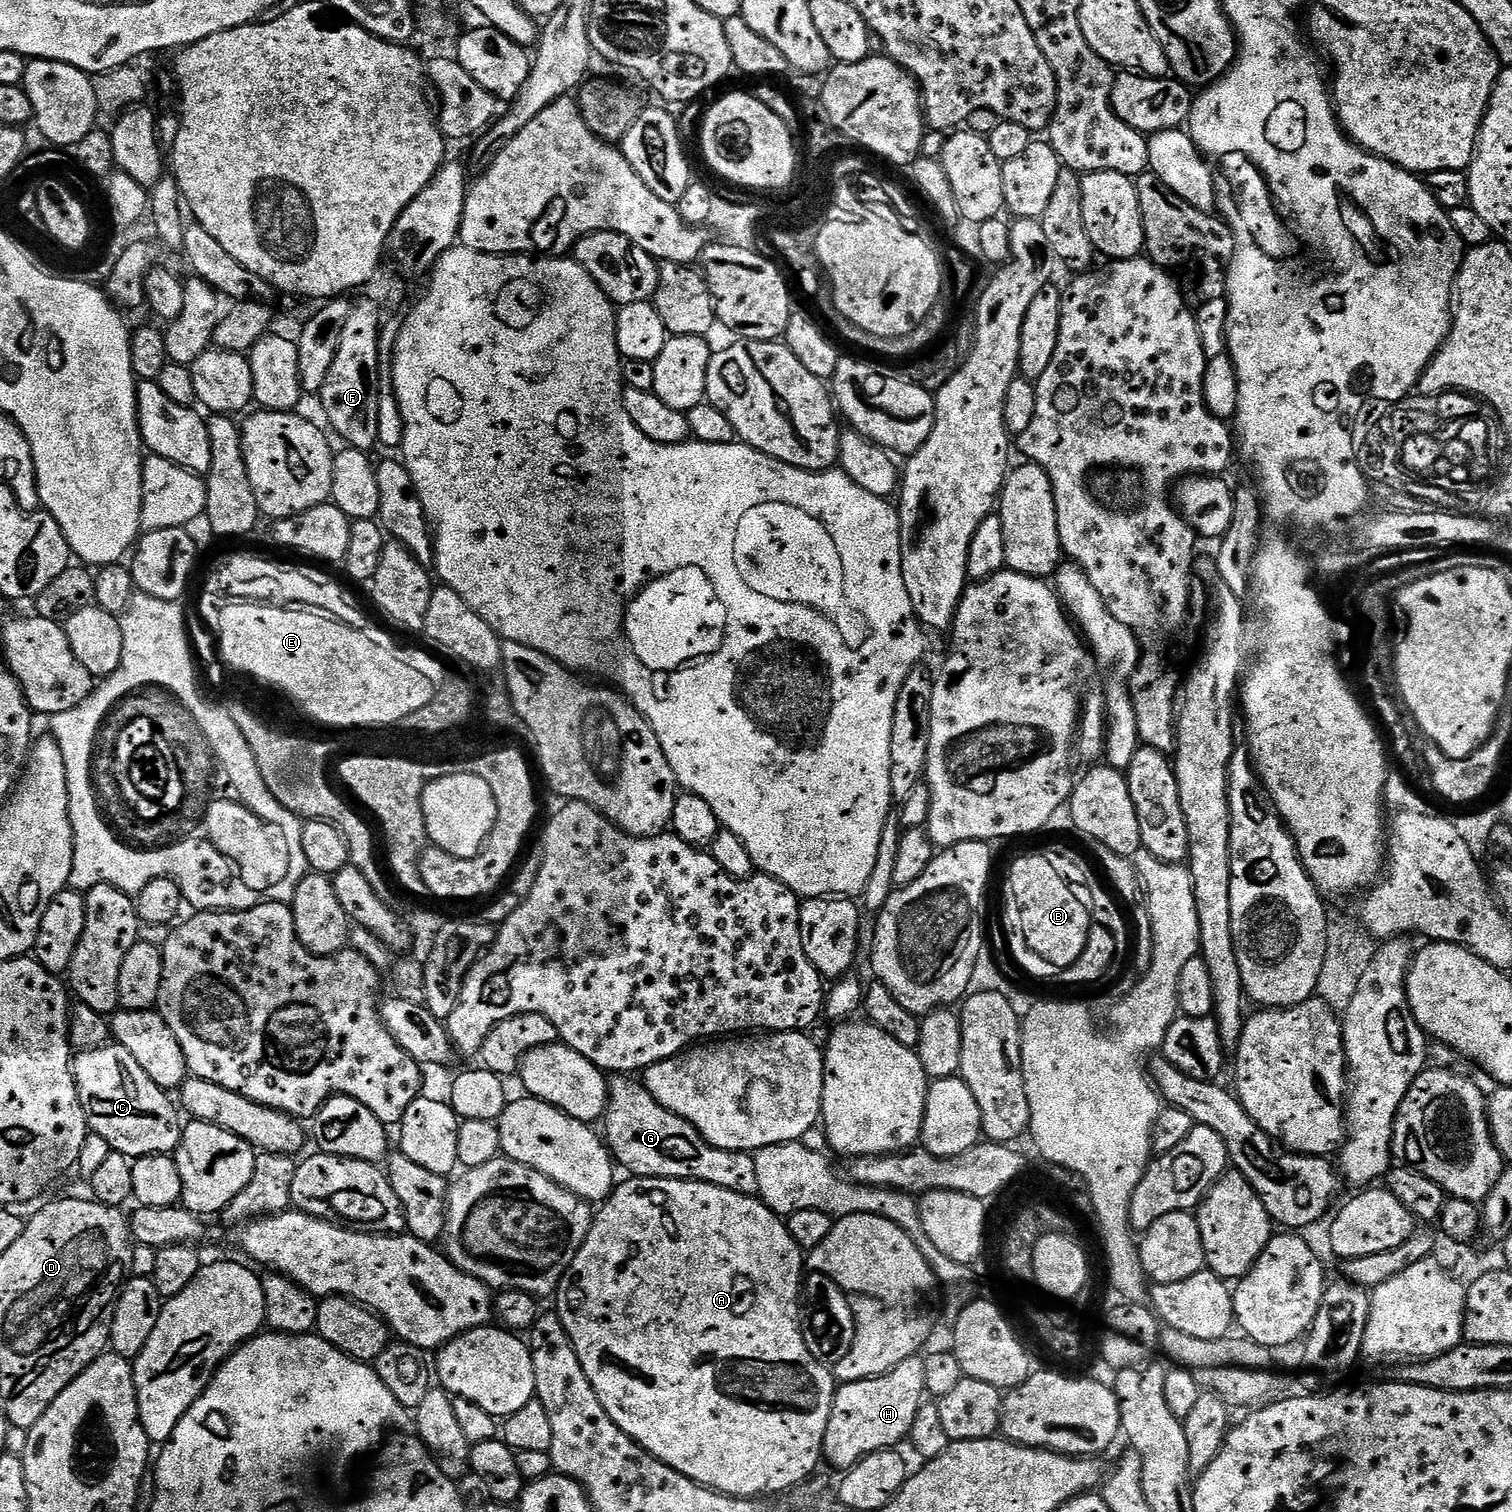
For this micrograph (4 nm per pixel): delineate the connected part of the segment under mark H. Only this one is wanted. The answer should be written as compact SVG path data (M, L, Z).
M917 1354L904 1359L884 1376L839 1385L824 1439L822 1454L825 1461L829 1461L838 1471L845 1472L871 1453L899 1447L899 1443L912 1433L913 1424L926 1398L925 1384L924 1356Z

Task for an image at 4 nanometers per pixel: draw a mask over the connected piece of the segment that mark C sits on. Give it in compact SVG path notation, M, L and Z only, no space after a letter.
M109 1042L103 1048L76 1052L72 1061L76 1089L88 1115L91 1131L106 1138L113 1152L129 1158L172 1154L180 1145L182 1112L165 1089L159 1088L134 1062L134 1054L120 1044Z

